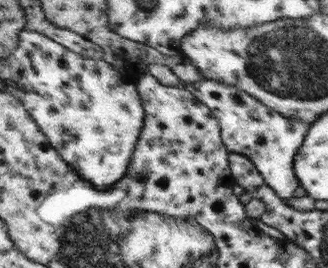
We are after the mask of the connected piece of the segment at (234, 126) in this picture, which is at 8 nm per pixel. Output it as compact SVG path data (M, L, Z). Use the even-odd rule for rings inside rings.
M154 64L148 69L150 74L160 80L160 83L168 87L185 87L202 103L211 107L213 114L219 120L223 143L227 144L227 148L231 152L248 156L267 180L267 184L278 195L284 195L284 198L294 197L294 191L300 187L300 181L294 171L294 157L302 147L310 125L296 119L288 119L236 86L206 79L196 83L185 82L167 65Z

